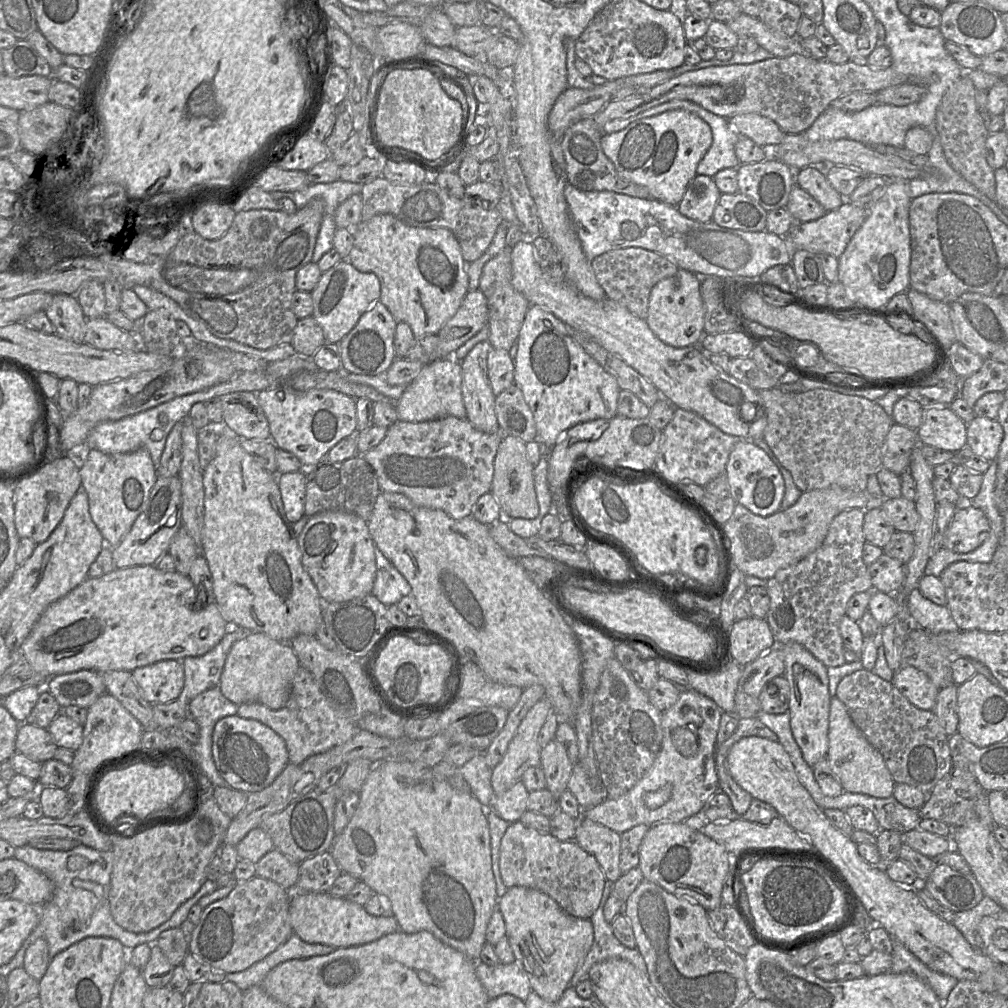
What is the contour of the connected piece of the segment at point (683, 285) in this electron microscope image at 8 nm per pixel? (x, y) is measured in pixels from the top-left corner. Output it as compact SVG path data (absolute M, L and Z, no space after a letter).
M679 269L671 277L656 283L649 295L646 322L662 342L676 348L692 346L704 333L704 305L700 295L701 277Z

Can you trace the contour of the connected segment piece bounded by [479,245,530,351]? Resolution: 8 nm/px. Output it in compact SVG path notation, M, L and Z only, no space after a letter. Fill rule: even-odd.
M506 245L494 258L484 265L479 283L479 290L484 294L488 306L487 326L489 328L489 337L487 341L492 348L504 349L506 351L509 351L517 341L526 312L530 307L528 300L511 283L512 246Z

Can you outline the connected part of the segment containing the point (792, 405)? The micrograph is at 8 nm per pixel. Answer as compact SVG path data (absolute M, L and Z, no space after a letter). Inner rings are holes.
M778 387L757 391L762 401L767 425L763 440L781 464L789 470L797 487L802 491L839 486L853 491L866 491L867 480L882 467L882 446L894 423L892 417L875 401L845 395L827 389L804 392L783 392Z

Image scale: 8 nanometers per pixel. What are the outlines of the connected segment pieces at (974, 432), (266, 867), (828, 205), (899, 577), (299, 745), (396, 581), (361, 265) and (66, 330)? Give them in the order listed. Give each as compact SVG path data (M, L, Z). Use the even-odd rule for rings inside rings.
M975 416L967 424L967 445L989 462L995 460L1003 437L1003 427L996 420Z
M279 850L269 851L255 865L256 876L274 881L288 891L294 890L300 865L291 862Z
M805 167L798 172L797 185L807 191L827 212L839 208L846 199L831 186L824 174L812 167Z
M883 553L868 566L868 572L874 591L893 595L903 584L905 564Z
M300 666L292 682L289 699L284 707L273 710L257 703L238 706L237 715L257 720L281 736L287 747L289 763L299 764L312 755L323 753L350 740L361 729L344 717L339 716L327 703L313 675Z
M376 546L374 554L376 576L371 594L387 607L396 605L401 598L411 594L411 586Z
M378 214L354 229L354 243L347 258L358 271L374 273L380 281L380 298L397 322L407 323L416 340L437 334L459 309L469 286L460 245L447 228L419 228L404 224L391 214Z
M54 294L45 312L57 335L76 343L84 342L87 318L75 295Z

